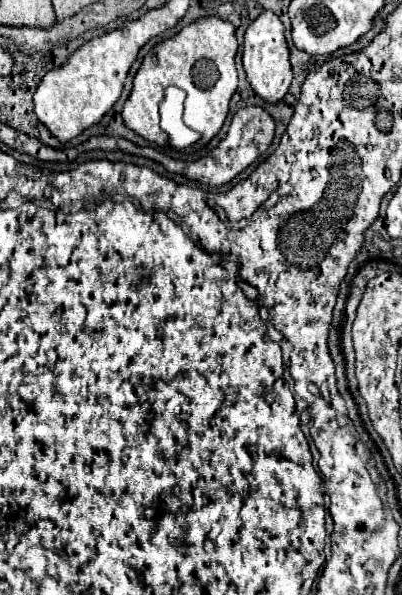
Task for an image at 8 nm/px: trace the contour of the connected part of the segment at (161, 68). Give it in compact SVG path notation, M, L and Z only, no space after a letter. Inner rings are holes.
M201 17L175 37L161 41L145 55L133 79L133 91L125 101L121 113L125 125L147 141L167 145L167 133L159 127L159 97L163 97L163 89L167 85L179 85L183 91L187 91L185 121L202 136L196 143L198 146L193 145L185 149L185 152L193 153L205 147L221 131L229 113L229 101L237 91L235 53L235 27L219 17Z

